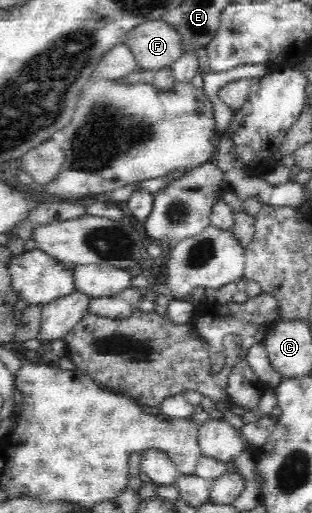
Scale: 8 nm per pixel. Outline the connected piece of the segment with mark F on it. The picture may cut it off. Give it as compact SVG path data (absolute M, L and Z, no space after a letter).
M142 22L126 33L124 44L135 58L135 66L143 72L167 68L182 56L181 38L167 22Z

